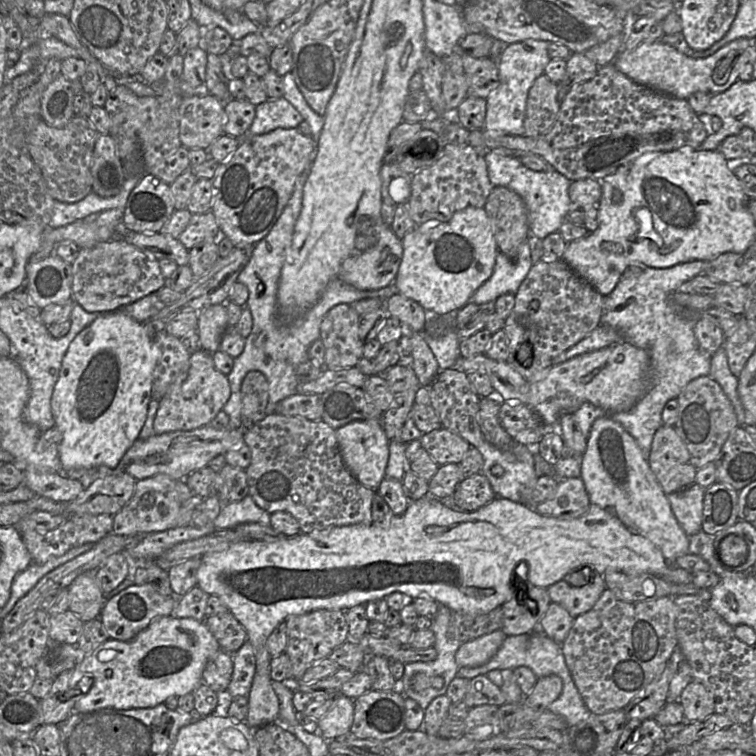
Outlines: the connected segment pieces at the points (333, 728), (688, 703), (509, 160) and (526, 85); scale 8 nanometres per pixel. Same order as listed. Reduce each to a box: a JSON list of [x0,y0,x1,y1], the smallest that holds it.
[[318,694,354,741],[679,680,715,722],[484,151,573,240],[485,40,551,136]]

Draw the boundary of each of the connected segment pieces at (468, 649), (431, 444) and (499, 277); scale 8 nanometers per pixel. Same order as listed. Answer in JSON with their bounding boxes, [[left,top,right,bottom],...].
[[455,630,506,668],[420,427,471,466],[468,241,532,306]]

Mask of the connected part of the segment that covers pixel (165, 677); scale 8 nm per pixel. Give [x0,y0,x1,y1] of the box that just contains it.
[70,615,221,713]

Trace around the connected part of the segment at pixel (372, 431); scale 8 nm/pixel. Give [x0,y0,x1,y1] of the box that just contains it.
[336,420,391,491]

